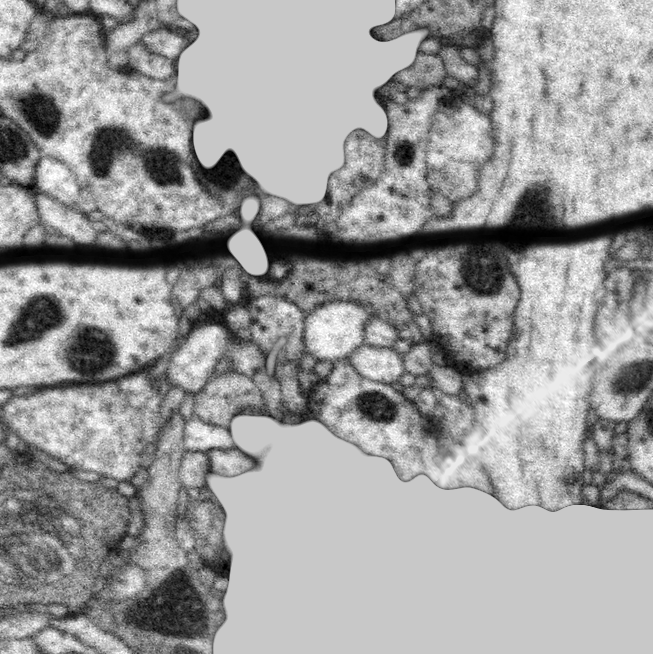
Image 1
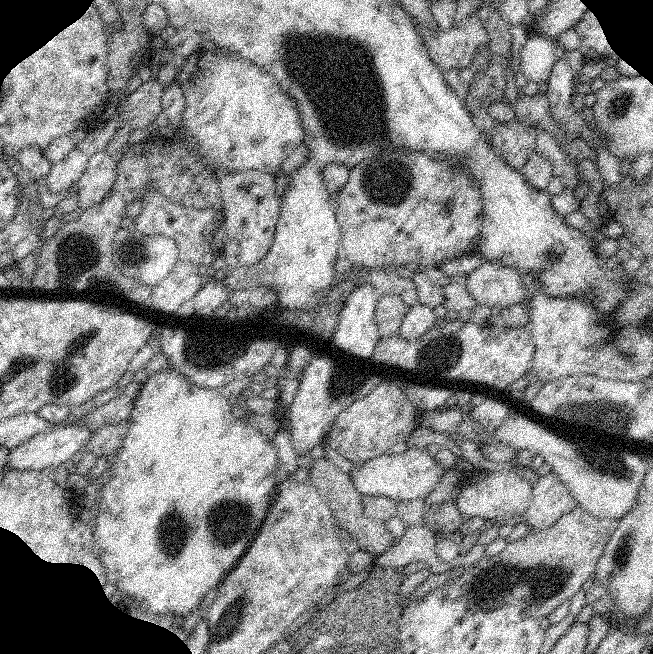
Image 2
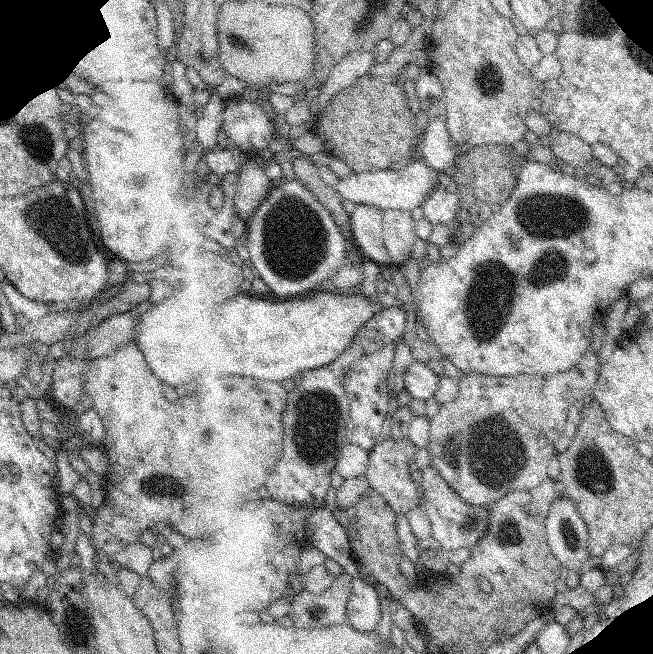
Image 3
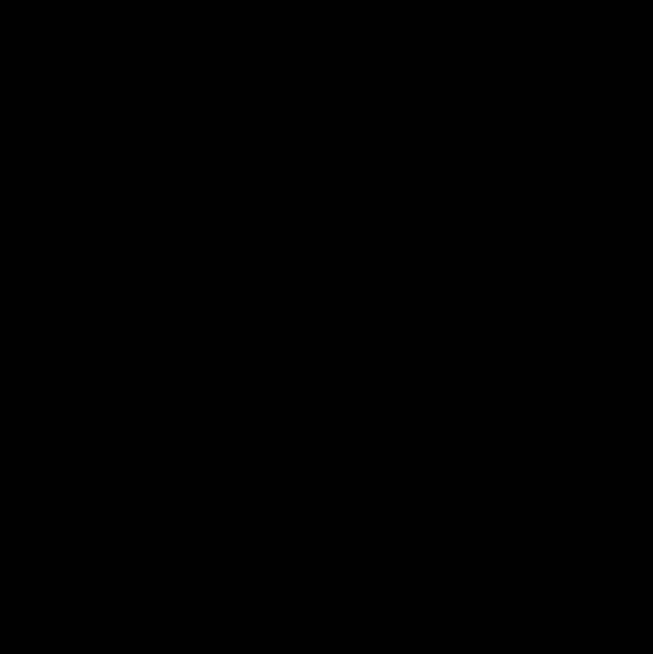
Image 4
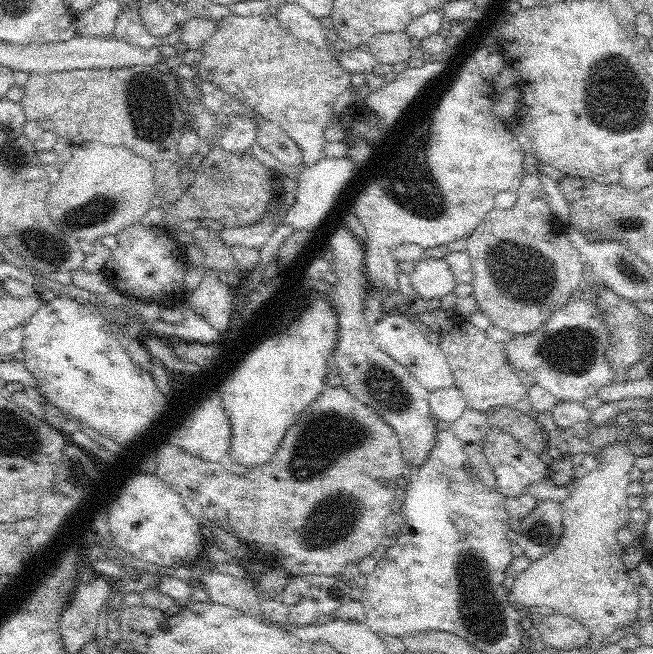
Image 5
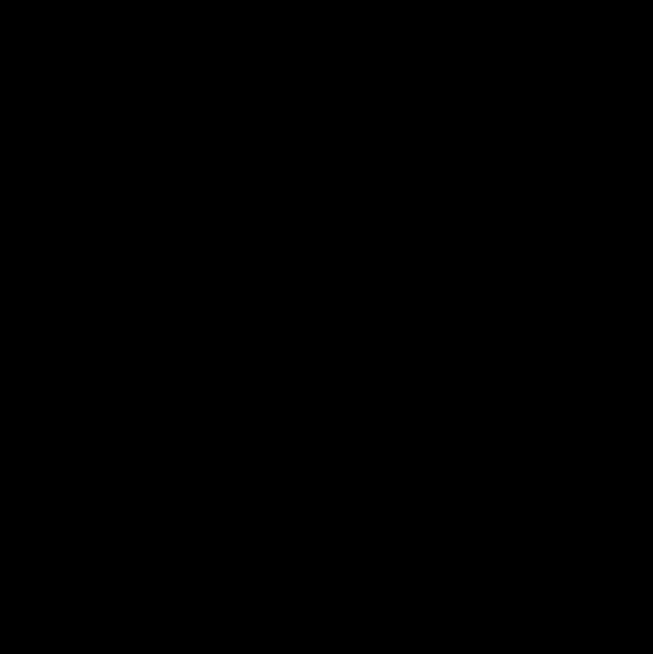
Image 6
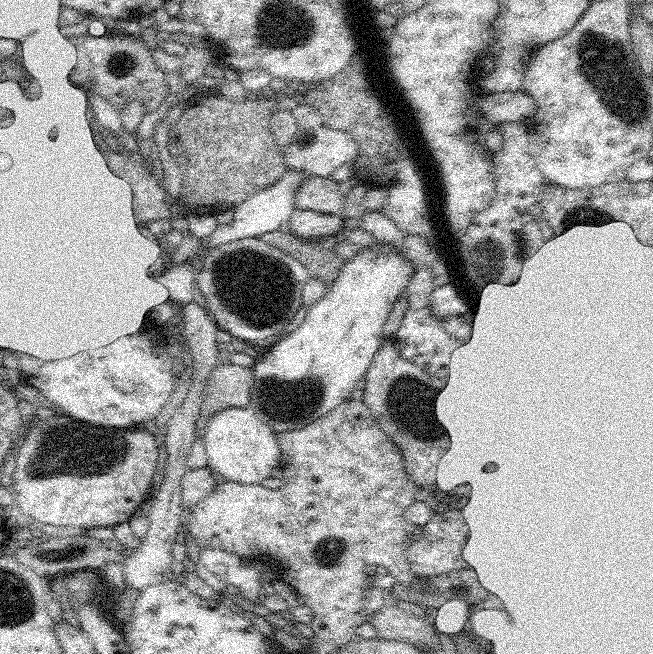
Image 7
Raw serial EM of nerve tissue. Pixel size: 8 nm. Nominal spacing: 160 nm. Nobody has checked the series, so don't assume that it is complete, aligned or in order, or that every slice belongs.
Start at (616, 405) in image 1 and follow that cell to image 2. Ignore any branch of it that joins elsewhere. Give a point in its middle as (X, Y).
(562, 80)

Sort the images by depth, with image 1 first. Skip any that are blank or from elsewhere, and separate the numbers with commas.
1, 2, 7, 3, 5

